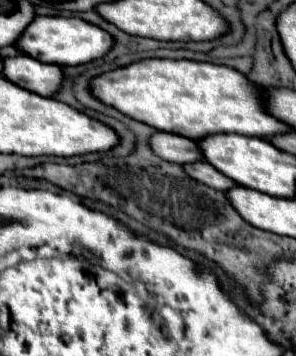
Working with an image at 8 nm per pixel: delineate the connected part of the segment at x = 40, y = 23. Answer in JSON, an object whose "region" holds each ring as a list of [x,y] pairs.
{"region":[[[37,17],[17,43],[25,55],[55,65],[83,65],[101,59],[113,49],[113,45],[115,39],[107,31],[79,17]]]}

